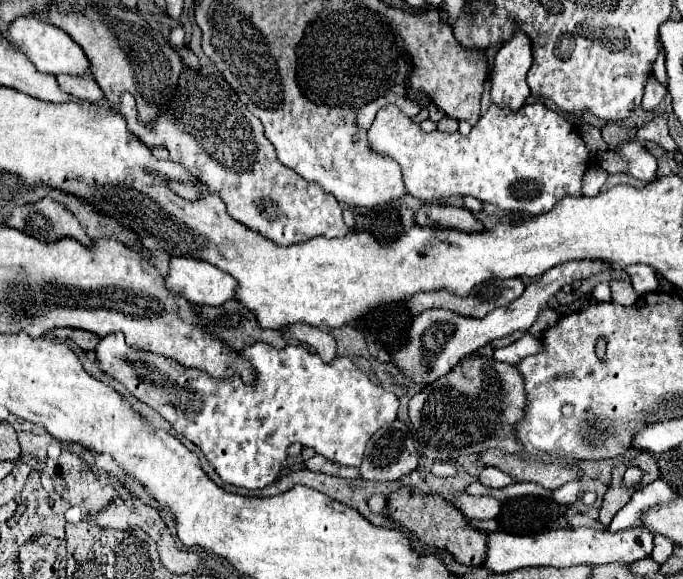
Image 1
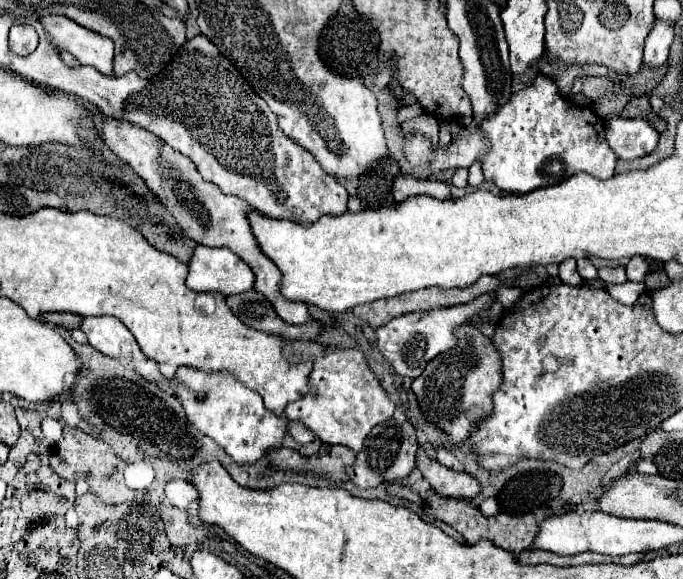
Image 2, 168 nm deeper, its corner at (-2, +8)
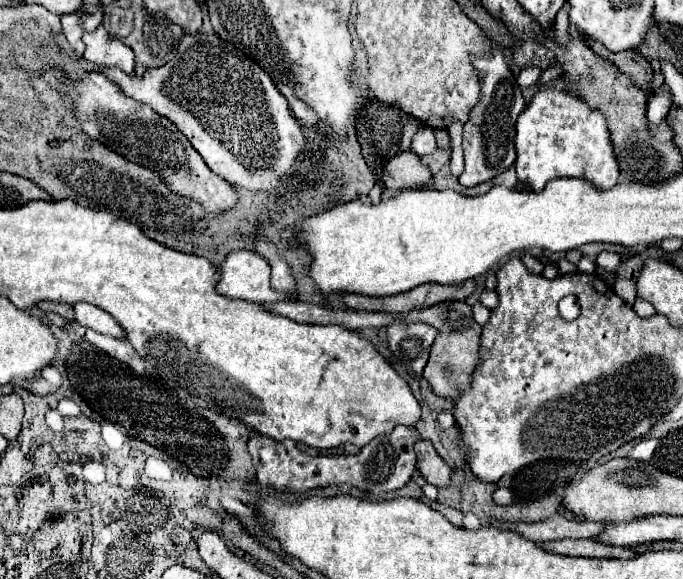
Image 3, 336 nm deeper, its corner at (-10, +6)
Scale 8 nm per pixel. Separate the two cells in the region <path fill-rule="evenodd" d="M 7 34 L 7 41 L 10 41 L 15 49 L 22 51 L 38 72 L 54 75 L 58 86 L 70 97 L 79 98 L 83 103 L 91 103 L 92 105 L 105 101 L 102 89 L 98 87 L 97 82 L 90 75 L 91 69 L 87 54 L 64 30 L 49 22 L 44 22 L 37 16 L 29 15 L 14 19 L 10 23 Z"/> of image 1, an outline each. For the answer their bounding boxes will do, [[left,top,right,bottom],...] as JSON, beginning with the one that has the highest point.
[[7,16,91,77],[55,74,105,105]]

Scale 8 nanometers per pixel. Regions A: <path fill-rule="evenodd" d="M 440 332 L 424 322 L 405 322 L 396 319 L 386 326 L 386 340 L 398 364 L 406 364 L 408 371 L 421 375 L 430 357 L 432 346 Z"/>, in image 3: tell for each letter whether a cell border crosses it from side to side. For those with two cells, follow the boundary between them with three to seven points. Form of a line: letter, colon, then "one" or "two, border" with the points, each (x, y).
A: one

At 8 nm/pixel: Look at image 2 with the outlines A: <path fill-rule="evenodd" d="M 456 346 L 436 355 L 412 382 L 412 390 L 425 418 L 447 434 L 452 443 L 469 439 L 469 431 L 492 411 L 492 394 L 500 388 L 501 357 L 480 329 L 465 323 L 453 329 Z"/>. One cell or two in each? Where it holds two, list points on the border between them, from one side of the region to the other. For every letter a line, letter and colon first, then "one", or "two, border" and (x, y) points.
A: one

